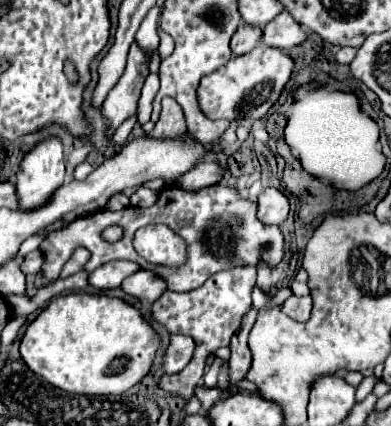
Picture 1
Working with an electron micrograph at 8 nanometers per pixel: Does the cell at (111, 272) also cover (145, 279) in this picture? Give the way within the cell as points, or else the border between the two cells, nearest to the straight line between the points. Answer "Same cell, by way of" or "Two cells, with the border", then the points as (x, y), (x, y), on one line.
Two cells, with the border (121, 287), (123, 285), (123, 282), (129, 276), (136, 274), (137, 272), (139, 272), (139, 270), (142, 269)

